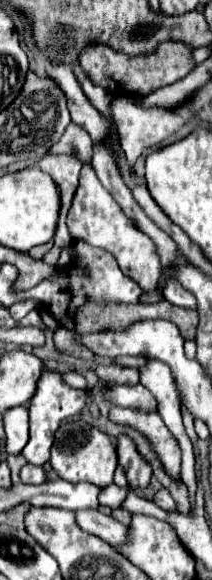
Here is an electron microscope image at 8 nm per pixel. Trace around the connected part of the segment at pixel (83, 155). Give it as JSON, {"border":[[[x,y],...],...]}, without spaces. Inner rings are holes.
{"border":[[[69,123],[61,141],[55,143],[49,153],[53,153],[53,155],[69,153],[69,155],[79,157],[83,163],[89,163],[91,155],[93,155],[93,141],[91,141],[89,133],[85,133],[85,129],[81,129],[79,125]]]}

